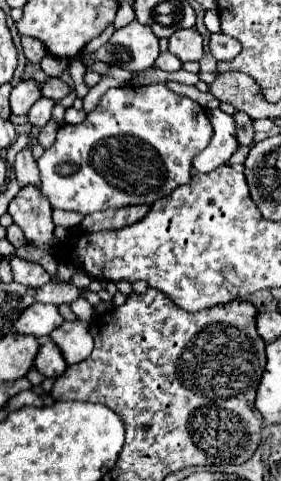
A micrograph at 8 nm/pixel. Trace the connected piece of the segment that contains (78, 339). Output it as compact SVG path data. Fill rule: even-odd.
M81 320L63 322L61 328L53 330L51 340L61 350L67 366L83 362L85 358L89 358L93 350L93 338L89 334L89 324Z

